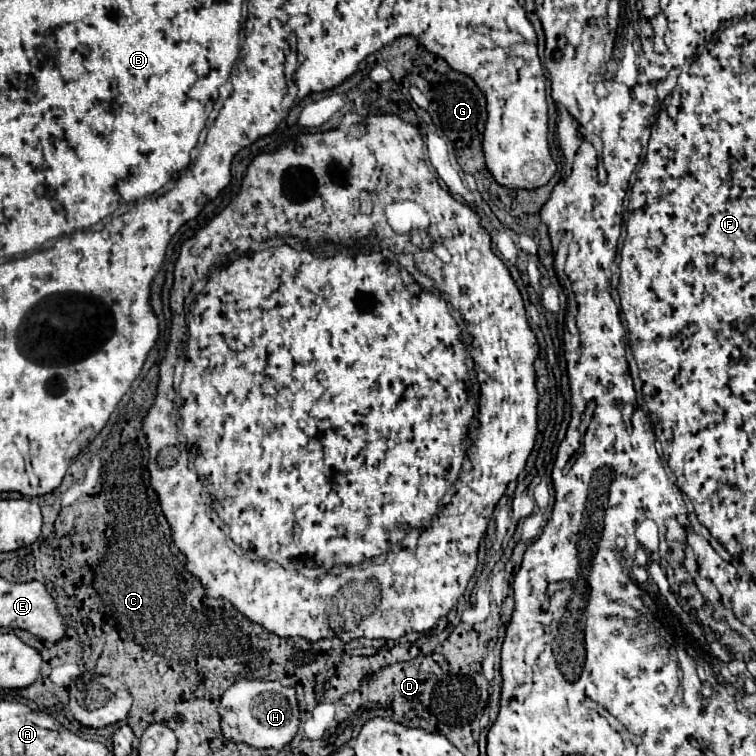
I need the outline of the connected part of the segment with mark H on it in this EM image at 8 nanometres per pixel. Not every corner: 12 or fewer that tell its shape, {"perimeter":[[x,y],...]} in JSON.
{"perimeter":[[243,680],[219,702],[231,742],[281,750],[299,726],[295,690]]}

